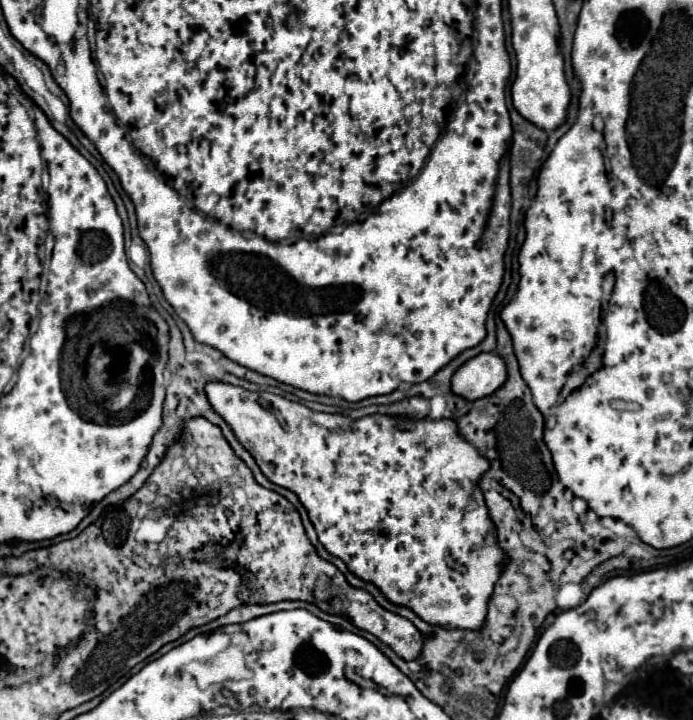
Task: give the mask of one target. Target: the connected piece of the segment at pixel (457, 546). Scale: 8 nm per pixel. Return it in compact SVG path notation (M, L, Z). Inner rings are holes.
M206 382L204 386L206 396L212 404L212 408L228 422L228 426L234 430L238 442L256 458L256 464L260 466L262 474L268 476L270 482L292 490L304 508L308 510L308 516L318 532L318 540L322 546L336 558L344 560L348 570L358 576L360 580L372 582L380 588L380 592L392 602L400 606L408 606L412 612L416 612L424 622L428 624L438 624L448 630L460 628L460 630L480 630L484 626L484 618L488 614L488 600L492 596L494 584L500 578L508 556L504 550L498 546L498 534L494 528L494 522L488 516L488 508L484 502L484 494L478 486L480 478L486 474L490 462L472 446L460 432L454 420L450 418L440 418L440 420L412 420L406 416L386 416L386 414L372 414L364 416L360 420L354 420L344 414L324 414L324 412L314 412L306 408L300 402L290 402L282 396L274 396L268 392L248 392L240 386L232 386L226 382Z

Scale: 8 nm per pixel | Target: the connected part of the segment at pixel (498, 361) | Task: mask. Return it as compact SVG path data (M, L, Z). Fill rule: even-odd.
M482 352L458 368L452 378L452 392L466 400L486 398L494 394L508 378L504 358L496 352Z

